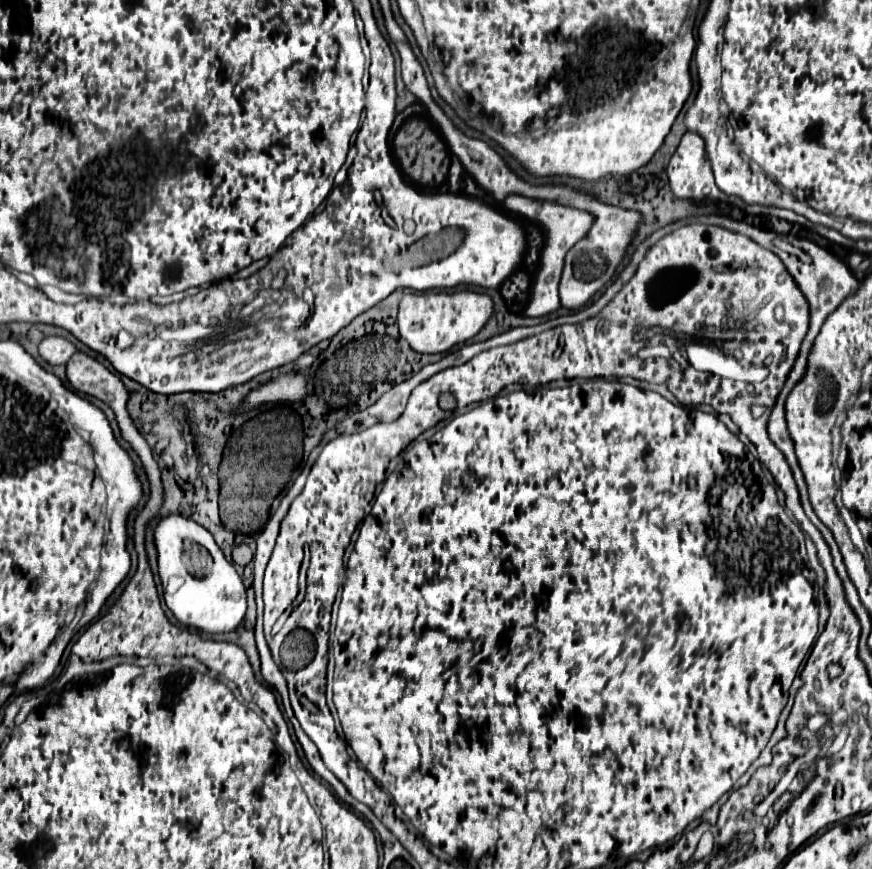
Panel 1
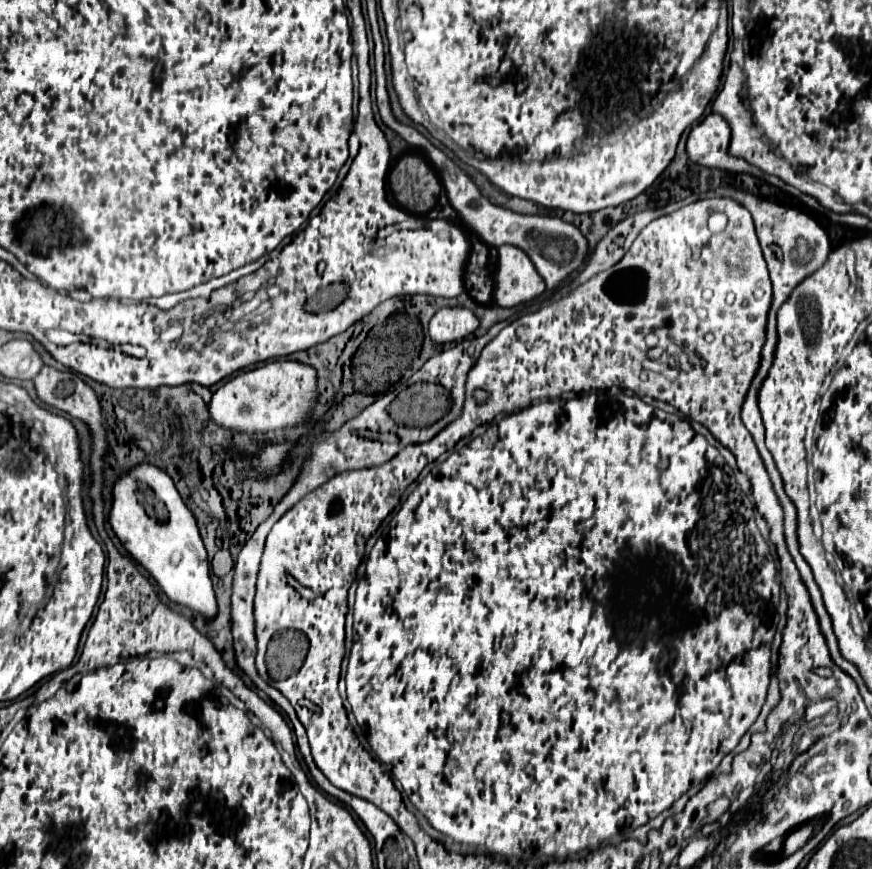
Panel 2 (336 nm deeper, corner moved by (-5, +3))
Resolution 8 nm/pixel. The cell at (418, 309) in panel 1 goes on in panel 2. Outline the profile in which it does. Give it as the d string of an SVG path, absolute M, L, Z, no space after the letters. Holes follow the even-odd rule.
M444 307L434 313L428 333L436 343L452 343L472 335L476 327L478 327L478 317L470 309Z

